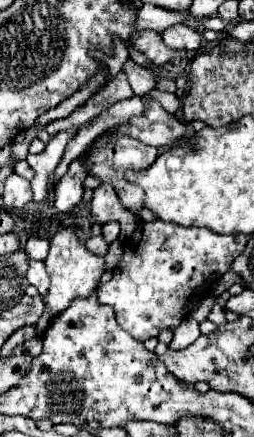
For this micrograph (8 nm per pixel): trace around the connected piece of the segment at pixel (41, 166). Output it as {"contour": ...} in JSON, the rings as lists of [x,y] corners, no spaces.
{"contour":[[[76,127],[70,129],[70,131],[62,131],[56,137],[50,139],[50,143],[46,145],[46,149],[42,153],[28,155],[28,163],[36,171],[36,177],[32,179],[32,191],[34,191],[34,201],[36,203],[42,203],[42,205],[46,203],[48,183],[52,179],[52,173],[54,173],[56,165],[62,159],[62,153],[64,153],[64,147],[66,147],[68,139],[74,137],[74,133],[76,133]]]}

